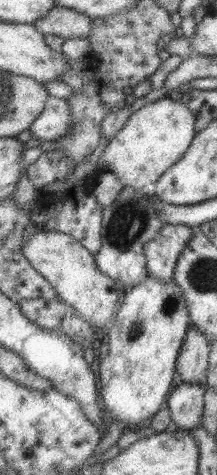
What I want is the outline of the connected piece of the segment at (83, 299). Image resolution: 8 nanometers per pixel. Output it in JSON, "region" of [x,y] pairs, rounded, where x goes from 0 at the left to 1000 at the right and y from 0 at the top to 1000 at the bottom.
{"region":[[[171,476],[143,497],[101,505],[97,524],[106,541],[221,592],[276,629],[447,693],[447,699],[521,667],[530,651],[548,646],[562,615],[530,600],[525,587],[442,564],[433,535],[410,533],[341,499]]]}

